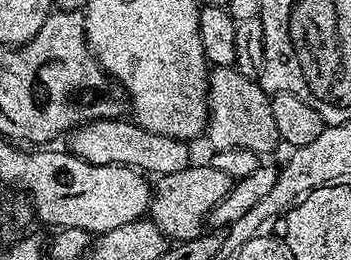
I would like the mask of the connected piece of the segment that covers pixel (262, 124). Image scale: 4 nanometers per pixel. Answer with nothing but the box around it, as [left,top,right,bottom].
[208,67,279,154]

